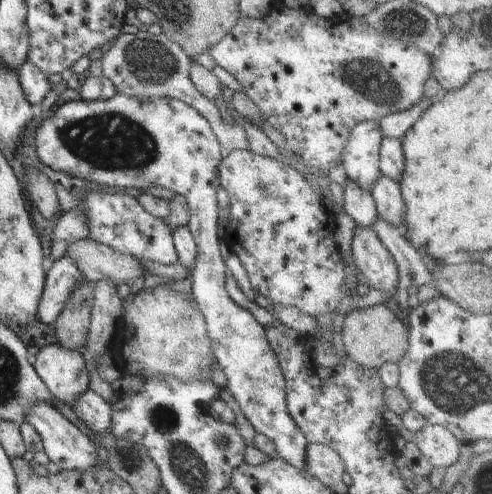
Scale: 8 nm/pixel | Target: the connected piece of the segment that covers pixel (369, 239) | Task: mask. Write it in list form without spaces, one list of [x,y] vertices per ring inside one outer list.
[[[370,227],[355,228],[352,240],[354,263],[369,287],[386,295],[395,295],[398,287],[397,263],[392,254],[384,249],[382,242]]]

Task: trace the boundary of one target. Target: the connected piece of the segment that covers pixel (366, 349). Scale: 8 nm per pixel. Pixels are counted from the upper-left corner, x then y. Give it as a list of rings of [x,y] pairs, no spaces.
[[[384,305],[356,309],[344,318],[342,342],[348,359],[364,369],[378,369],[387,361],[398,363],[407,350],[406,321],[400,321]]]

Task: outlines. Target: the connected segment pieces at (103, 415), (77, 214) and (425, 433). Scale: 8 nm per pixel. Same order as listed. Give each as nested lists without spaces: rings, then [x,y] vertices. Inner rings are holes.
[[[90,389],[84,392],[75,400],[72,410],[93,433],[111,433],[110,402],[104,401],[96,392]]]
[[[80,208],[71,209],[58,217],[57,228],[50,241],[50,258],[58,261],[66,255],[68,246],[75,241],[86,238],[87,224]]]
[[[428,424],[414,433],[412,440],[434,468],[446,470],[458,462],[462,444],[442,426]]]

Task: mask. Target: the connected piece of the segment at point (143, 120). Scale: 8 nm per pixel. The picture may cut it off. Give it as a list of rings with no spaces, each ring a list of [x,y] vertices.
[[[117,93],[106,101],[71,101],[59,108],[41,124],[36,134],[36,152],[40,161],[52,170],[60,170],[72,177],[115,186],[146,190],[161,187],[184,196],[189,209],[190,230],[198,248],[197,264],[191,270],[192,296],[207,325],[207,338],[215,362],[220,366],[228,380],[227,391],[240,405],[248,422],[256,433],[263,434],[274,443],[277,457],[297,470],[306,470],[306,450],[308,442],[288,415],[285,402],[285,379],[275,353],[270,347],[265,328],[250,312],[237,306],[225,290],[225,275],[228,270],[223,261],[224,245],[217,237],[220,207],[217,202],[219,188],[219,165],[222,160],[221,149],[212,133],[211,127],[192,106],[169,97],[138,99]]]

